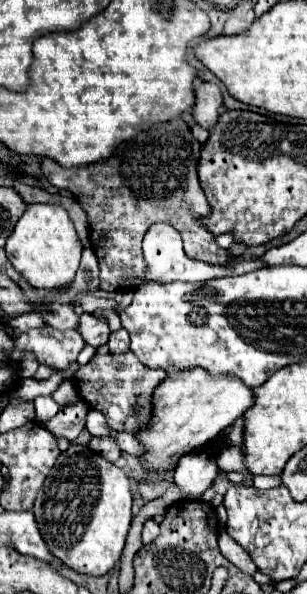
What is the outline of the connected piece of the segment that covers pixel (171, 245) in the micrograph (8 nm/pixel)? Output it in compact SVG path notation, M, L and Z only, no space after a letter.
M153 224L145 238L143 238L143 258L147 262L147 270L143 278L125 278L121 282L123 288L127 290L135 290L141 284L147 284L151 280L157 282L173 282L173 280L183 280L183 282L197 282L197 280L211 280L211 278L221 278L221 276L235 276L235 274L245 274L251 270L261 268L261 260L253 260L253 262L239 262L239 264L231 264L231 266L217 266L217 264L205 264L205 262L193 262L185 256L183 248L181 248L181 236L179 232L169 226L169 224Z

